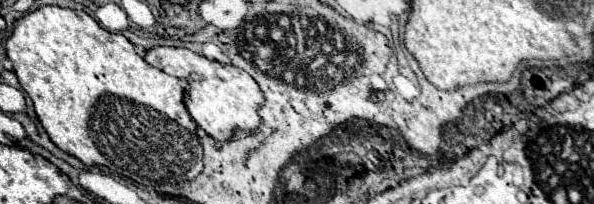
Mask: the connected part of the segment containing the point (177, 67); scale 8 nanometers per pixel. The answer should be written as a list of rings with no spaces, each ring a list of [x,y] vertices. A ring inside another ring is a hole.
[[[151,47],[145,51],[143,59],[171,77],[189,79],[189,101],[185,101],[185,107],[197,127],[201,127],[213,139],[225,141],[231,137],[235,127],[253,131],[259,125],[257,107],[263,103],[263,93],[255,79],[243,69],[221,65],[219,61],[209,61],[207,57],[197,55],[185,47]]]

